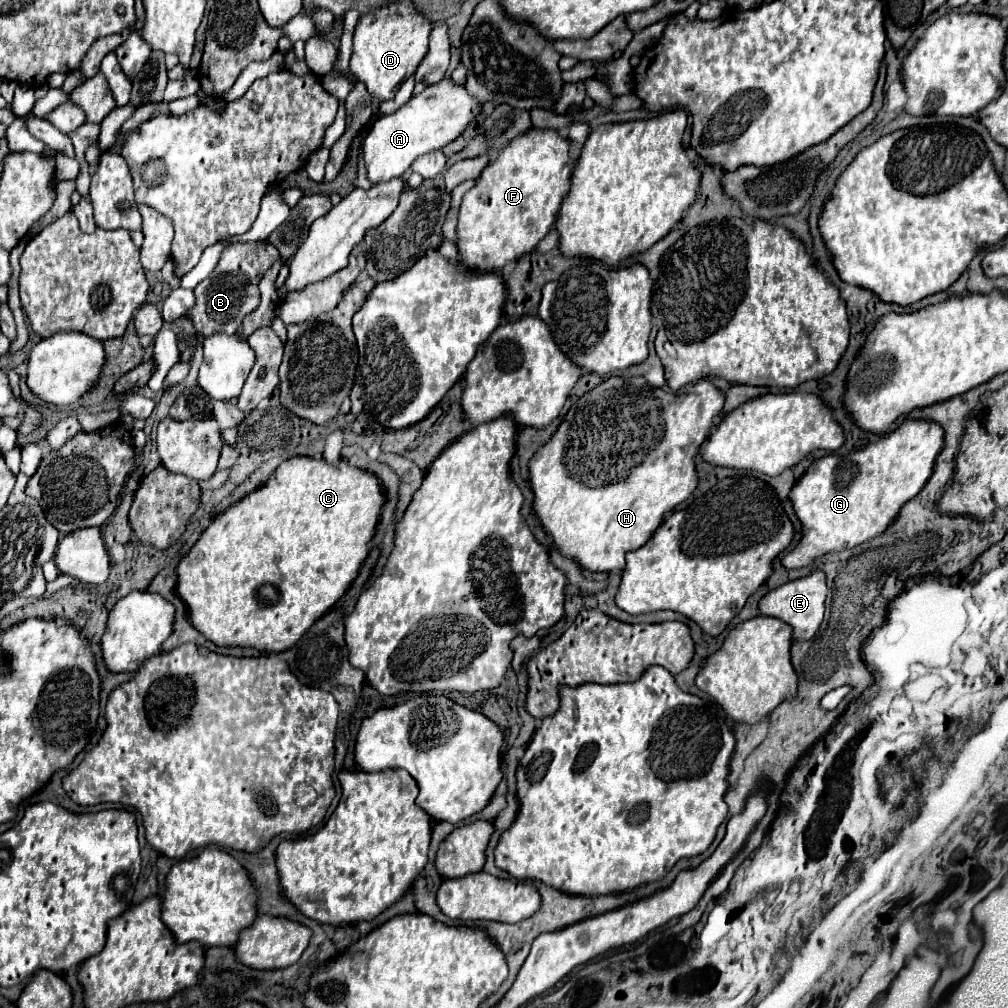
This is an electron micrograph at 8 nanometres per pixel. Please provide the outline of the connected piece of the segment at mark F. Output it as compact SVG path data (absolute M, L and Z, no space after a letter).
M530 128L528 132L516 136L508 146L492 160L476 180L476 186L464 196L458 214L458 250L462 264L470 270L502 270L508 262L532 252L536 244L548 234L556 222L556 214L564 196L570 190L570 176L574 170L574 160L570 158L572 142L560 138L558 130L552 128Z

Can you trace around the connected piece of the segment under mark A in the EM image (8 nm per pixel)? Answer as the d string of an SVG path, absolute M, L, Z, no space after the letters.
M442 78L440 82L428 86L422 94L412 96L410 102L406 102L394 114L378 118L370 128L362 146L368 180L388 182L390 178L402 176L418 156L424 156L426 152L432 150L440 150L442 146L458 138L466 128L466 124L480 110L482 104L472 96L468 96L464 86L454 86L450 78Z

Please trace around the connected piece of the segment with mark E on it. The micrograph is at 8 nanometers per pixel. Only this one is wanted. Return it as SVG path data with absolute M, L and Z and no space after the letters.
M816 570L806 578L798 578L792 582L786 582L774 590L770 590L762 600L760 600L760 612L764 616L774 616L784 620L794 628L794 640L810 640L822 620L824 620L824 596L826 596L826 586L824 586L824 572Z

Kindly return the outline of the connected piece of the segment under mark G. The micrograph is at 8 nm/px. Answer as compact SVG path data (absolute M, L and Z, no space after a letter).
M906 418L894 432L854 454L816 460L790 492L804 536L800 546L782 558L782 564L786 568L804 568L828 552L852 550L882 536L900 508L916 498L928 482L942 446L944 428L940 424Z

